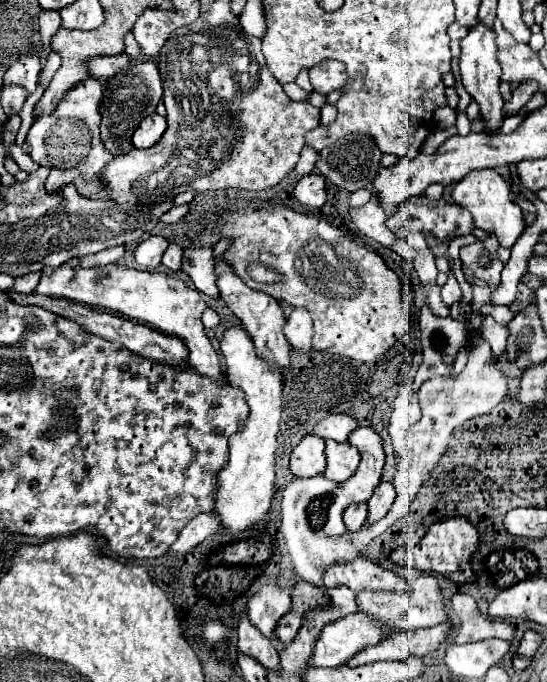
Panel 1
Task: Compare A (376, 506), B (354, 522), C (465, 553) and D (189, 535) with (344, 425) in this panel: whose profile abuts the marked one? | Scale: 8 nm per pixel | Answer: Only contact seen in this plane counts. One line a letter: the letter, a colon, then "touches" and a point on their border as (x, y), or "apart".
A: apart
B: apart
C: apart
D: apart

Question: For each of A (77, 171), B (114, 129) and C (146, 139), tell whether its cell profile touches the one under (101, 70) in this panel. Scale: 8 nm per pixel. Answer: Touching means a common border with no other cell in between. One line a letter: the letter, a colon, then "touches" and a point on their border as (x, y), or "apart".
A: touches (96, 77)
B: touches (118, 72)
C: apart

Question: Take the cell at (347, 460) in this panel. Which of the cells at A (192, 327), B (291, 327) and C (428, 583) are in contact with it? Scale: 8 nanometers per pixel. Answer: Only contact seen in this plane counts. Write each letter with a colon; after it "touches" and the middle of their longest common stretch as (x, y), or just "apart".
A: apart
B: apart
C: apart

